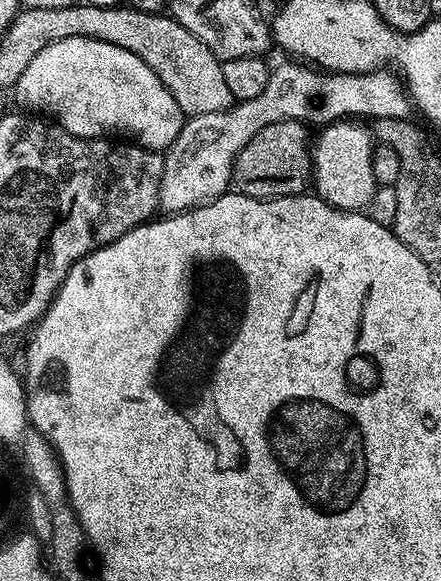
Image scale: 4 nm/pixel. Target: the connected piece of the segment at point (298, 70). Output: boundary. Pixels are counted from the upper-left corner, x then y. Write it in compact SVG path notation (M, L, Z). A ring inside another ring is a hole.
M301 61L285 62L289 63L281 63L270 70L267 86L264 87L263 93L259 93L259 97L234 102L232 107L222 111L186 118L179 137L169 146L168 151L164 152L165 164L158 199L162 212L189 211L192 207L201 207L204 203L210 203L211 200L226 194L231 187L233 162L239 149L243 149L243 145L247 145L247 141L251 141L251 137L255 137L259 129L267 129L267 125L275 125L288 119L309 125L328 125L346 117L356 117L361 121L410 118L411 100L400 78L392 70L382 69L369 75L338 75L314 69Z

